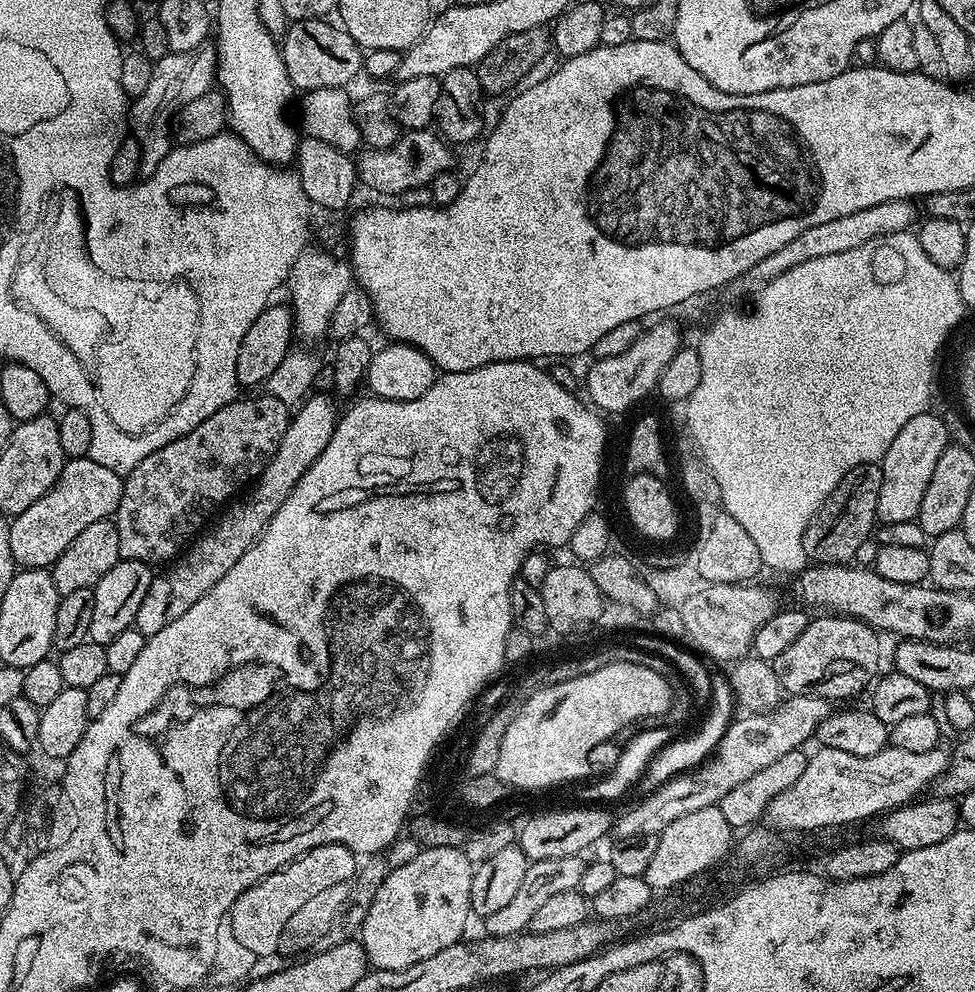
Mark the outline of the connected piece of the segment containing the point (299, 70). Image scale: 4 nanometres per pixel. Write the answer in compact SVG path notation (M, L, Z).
M331 19L314 20L293 20L285 30L282 43L280 44L280 53L286 62L286 74L290 78L293 89L301 93L322 90L323 88L344 88L357 75L362 72L362 49L359 44L350 38L350 34L339 23Z

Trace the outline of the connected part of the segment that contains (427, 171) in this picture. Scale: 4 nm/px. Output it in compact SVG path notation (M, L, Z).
M428 128L408 130L389 148L368 148L361 151L356 160L359 183L363 187L365 184L366 187L392 198L399 198L404 191L413 190L414 187L428 186L430 181L438 178L438 174L449 171L453 167L451 152L453 149L449 141L443 135L433 132Z

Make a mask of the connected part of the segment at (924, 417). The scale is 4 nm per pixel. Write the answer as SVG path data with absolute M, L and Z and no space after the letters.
M929 410L910 418L902 430L890 442L883 460L879 461L882 470L882 491L878 493L878 510L876 519L880 524L890 522L910 522L915 520L918 510L922 510L922 498L926 494L926 485L934 474L934 465L942 450L950 442L948 428Z

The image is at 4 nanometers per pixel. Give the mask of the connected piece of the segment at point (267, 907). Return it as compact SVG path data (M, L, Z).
M324 844L314 847L310 851L286 864L282 869L275 869L270 875L264 876L250 889L243 891L234 902L228 915L228 927L235 938L233 940L245 952L275 955L279 951L279 944L284 936L284 928L288 928L292 916L311 898L323 890L340 883L349 882L356 872L357 855L344 844Z

